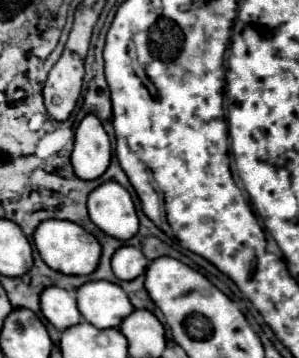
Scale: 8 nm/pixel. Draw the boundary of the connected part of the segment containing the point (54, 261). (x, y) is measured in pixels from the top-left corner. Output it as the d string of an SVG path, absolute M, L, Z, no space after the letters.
M51 219L51 223L41 223L35 229L35 247L41 259L55 271L65 275L91 275L101 259L101 245L99 241L83 231L77 223L63 223L59 219Z

